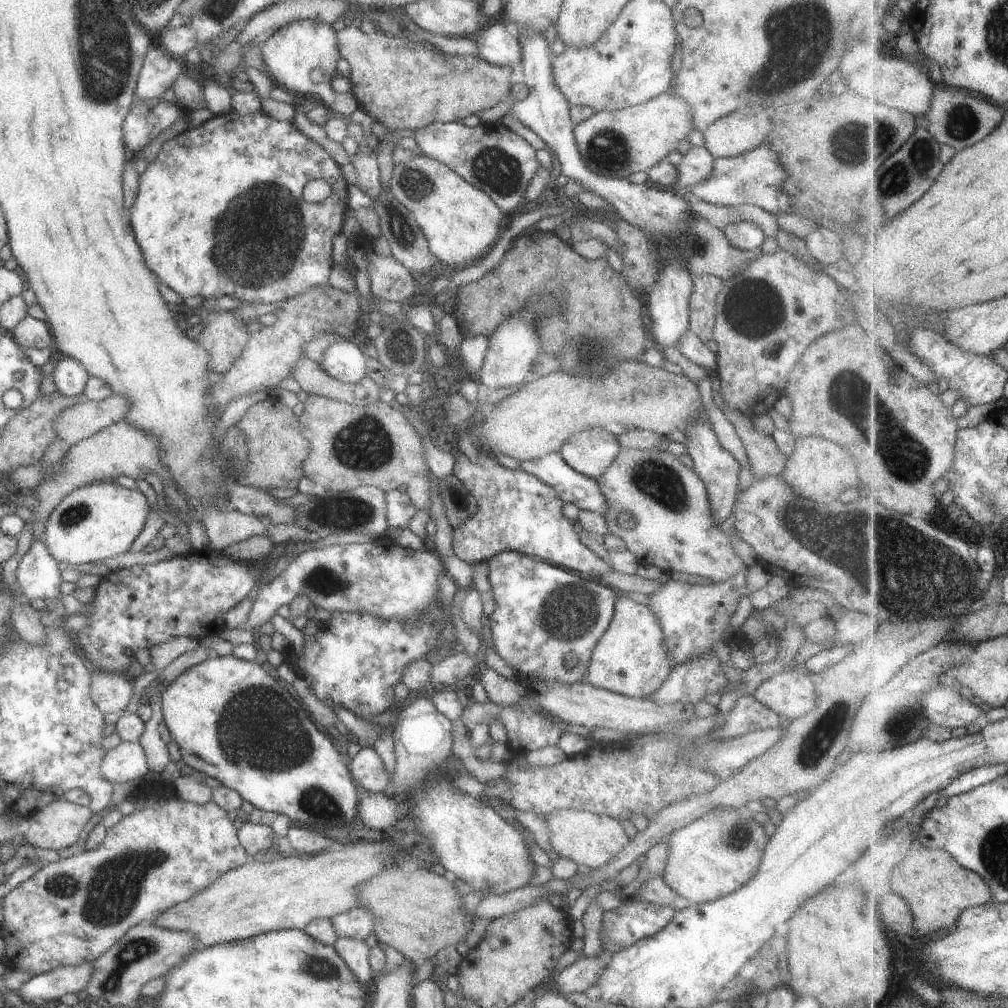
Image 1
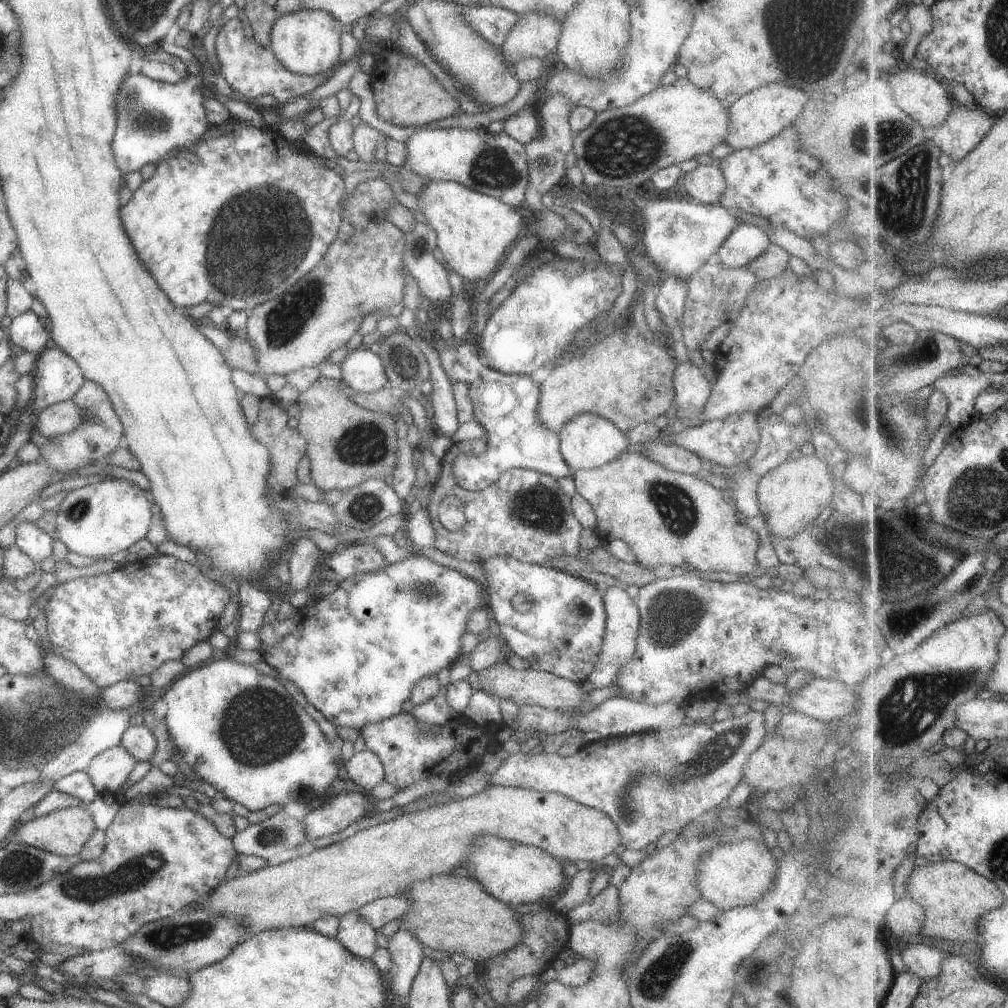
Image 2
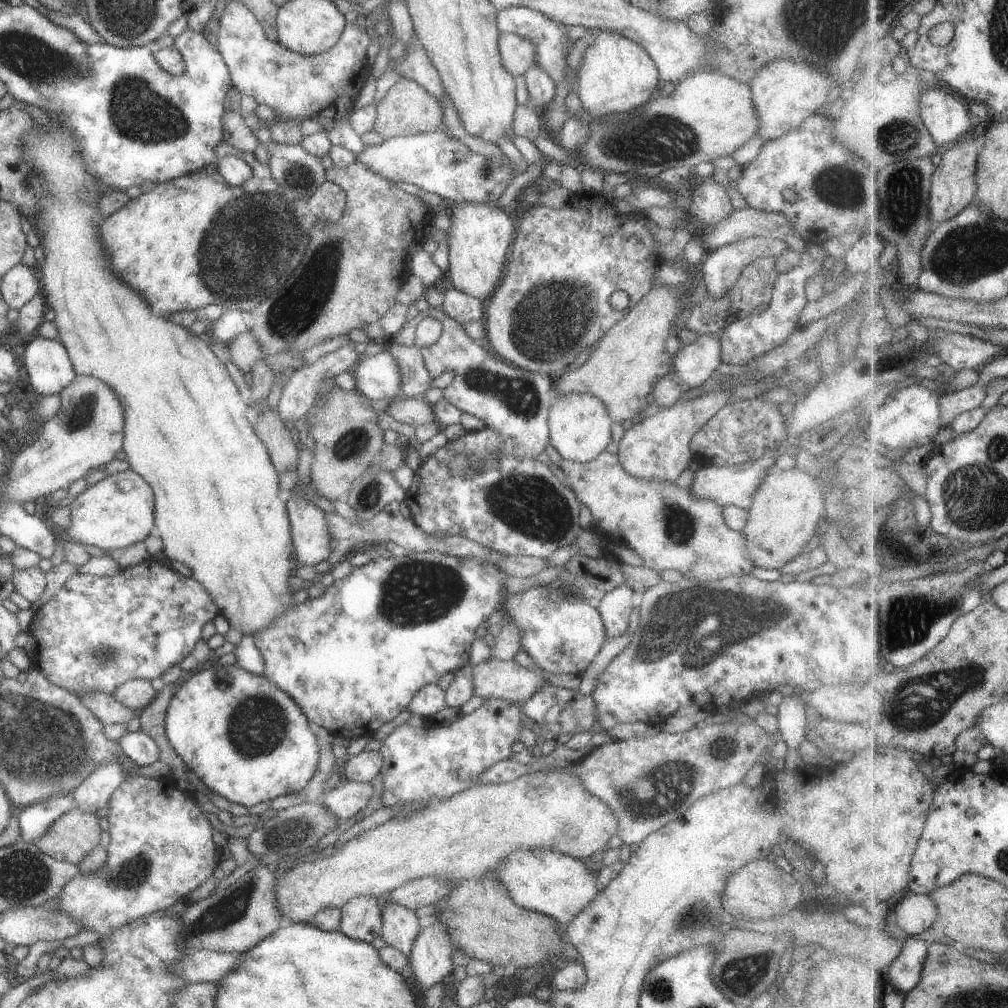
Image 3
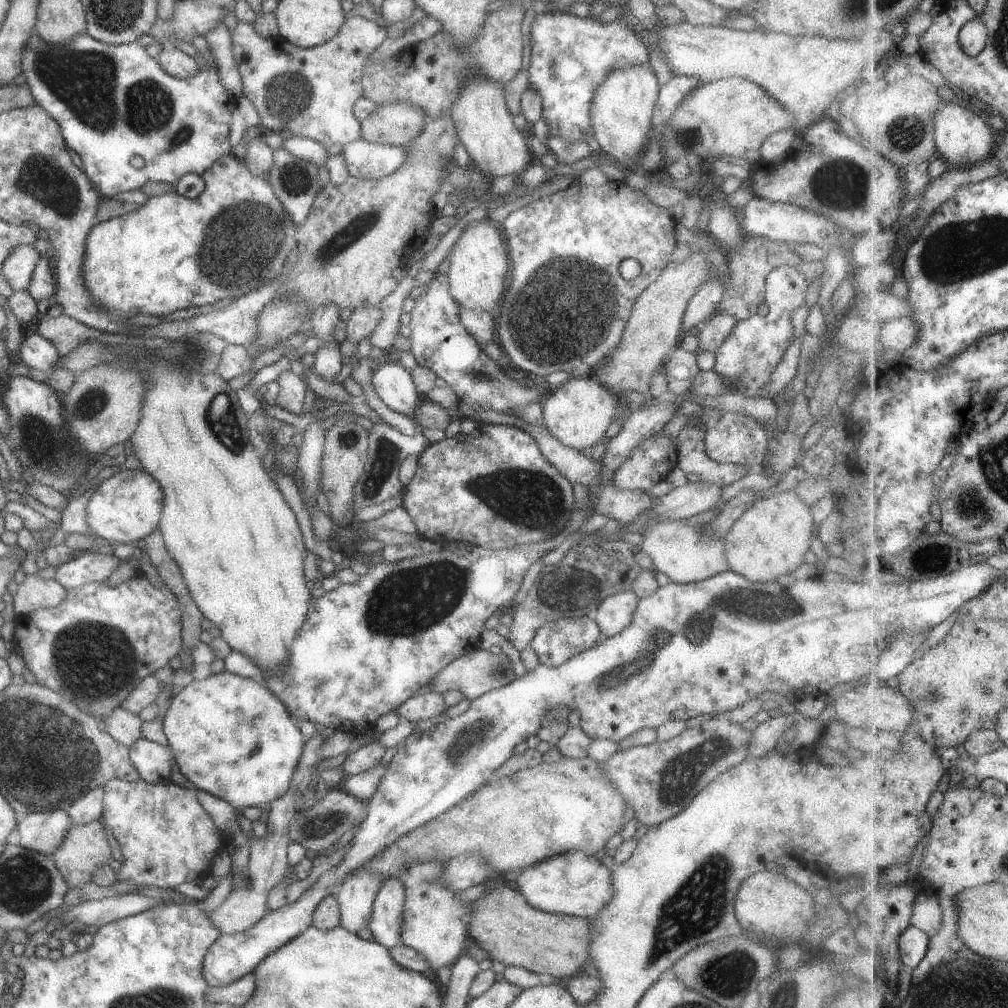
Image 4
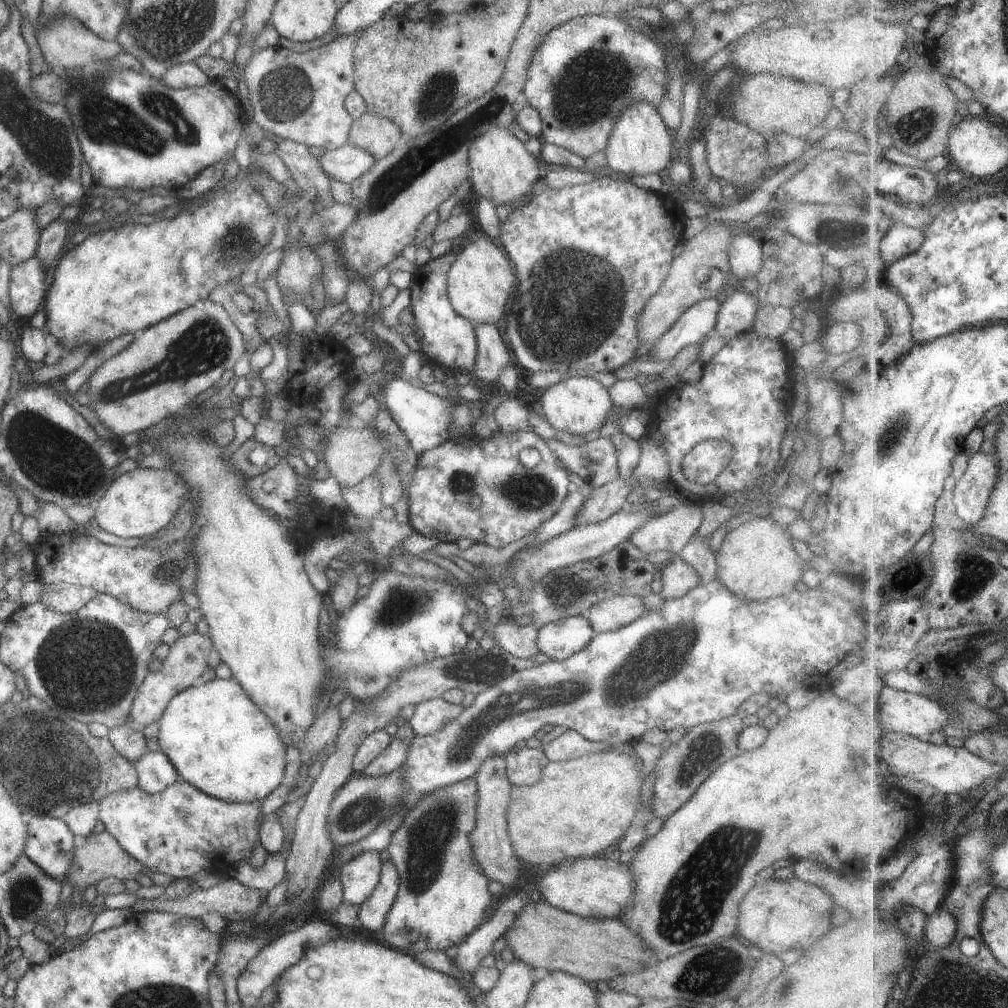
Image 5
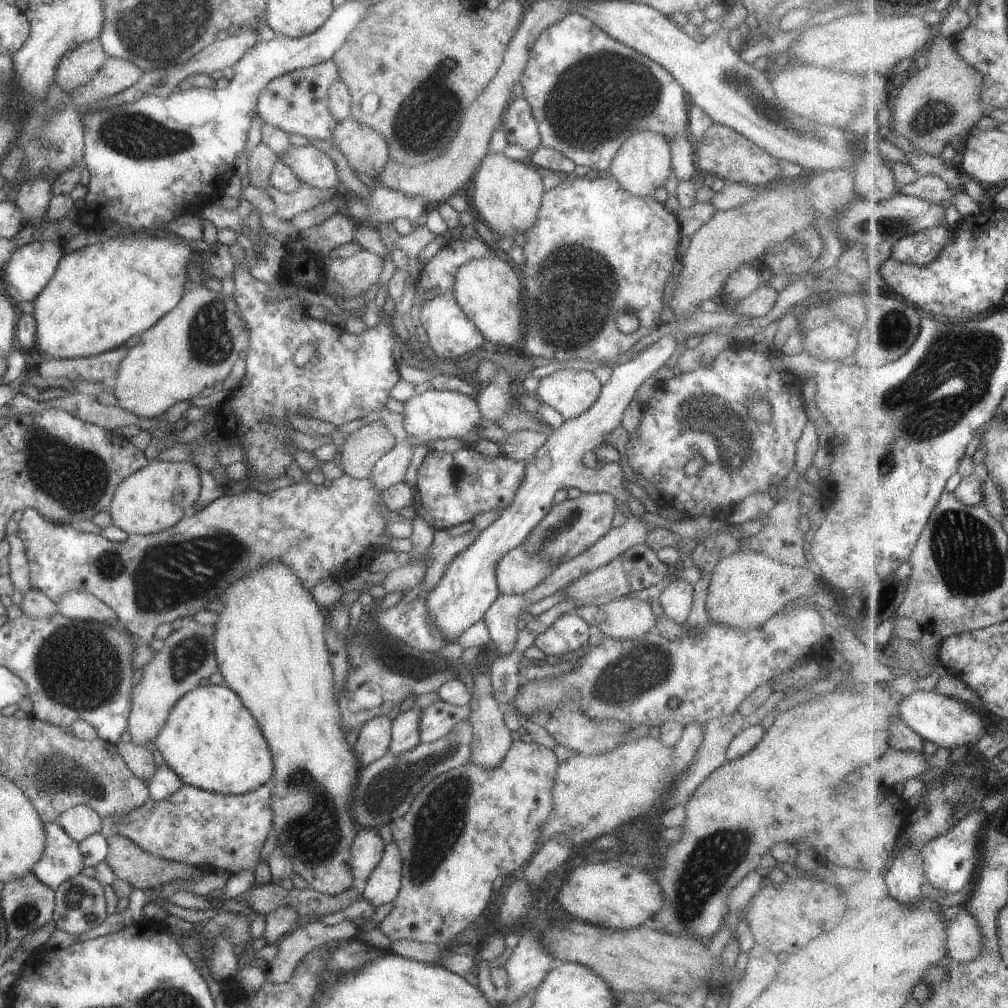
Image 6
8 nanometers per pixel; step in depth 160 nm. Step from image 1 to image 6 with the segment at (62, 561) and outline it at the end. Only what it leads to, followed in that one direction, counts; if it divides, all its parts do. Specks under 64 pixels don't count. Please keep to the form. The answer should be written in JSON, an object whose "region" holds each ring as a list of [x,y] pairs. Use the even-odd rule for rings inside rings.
{"region":[[[150,457],[144,467],[126,476],[106,506],[111,525],[128,535],[152,535],[171,528],[184,517],[197,499],[199,468],[189,461],[159,461]]]}

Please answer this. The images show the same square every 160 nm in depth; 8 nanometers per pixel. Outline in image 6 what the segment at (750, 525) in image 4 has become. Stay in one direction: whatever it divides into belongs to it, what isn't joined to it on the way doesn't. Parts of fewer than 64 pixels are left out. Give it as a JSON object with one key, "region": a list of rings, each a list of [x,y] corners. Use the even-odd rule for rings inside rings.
{"region":[[[737,548],[729,556],[720,558],[708,576],[709,586],[704,604],[707,619],[740,631],[760,627],[784,605],[812,592],[816,580],[807,568],[790,567],[763,553]]]}

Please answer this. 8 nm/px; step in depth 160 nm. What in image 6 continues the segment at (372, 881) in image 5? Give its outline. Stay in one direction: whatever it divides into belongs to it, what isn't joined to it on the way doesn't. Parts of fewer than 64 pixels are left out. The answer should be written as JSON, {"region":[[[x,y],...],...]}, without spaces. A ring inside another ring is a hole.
{"region":[[[359,828],[349,846],[349,866],[352,880],[369,876],[372,868],[381,858],[384,849],[383,840],[375,829]]]}

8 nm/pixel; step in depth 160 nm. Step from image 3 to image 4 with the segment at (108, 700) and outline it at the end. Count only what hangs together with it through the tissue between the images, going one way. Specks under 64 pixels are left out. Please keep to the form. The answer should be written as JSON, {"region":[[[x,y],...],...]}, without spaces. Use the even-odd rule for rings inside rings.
{"region":[[[121,706],[110,710],[107,715],[101,717],[105,732],[129,748],[137,739],[141,738],[140,724],[142,721],[136,714],[126,711]]]}

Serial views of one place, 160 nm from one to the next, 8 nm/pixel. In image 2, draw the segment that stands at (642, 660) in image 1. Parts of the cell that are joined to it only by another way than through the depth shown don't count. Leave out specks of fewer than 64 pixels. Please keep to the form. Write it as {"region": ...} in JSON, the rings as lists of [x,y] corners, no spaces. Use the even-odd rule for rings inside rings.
{"region":[[[619,584],[607,587],[607,590],[602,594],[602,603],[605,613],[602,643],[591,672],[581,682],[581,688],[584,693],[595,688],[611,685],[617,676],[617,671],[620,671],[620,668],[632,657],[635,650],[639,615],[633,599],[625,592],[625,587]]]}

